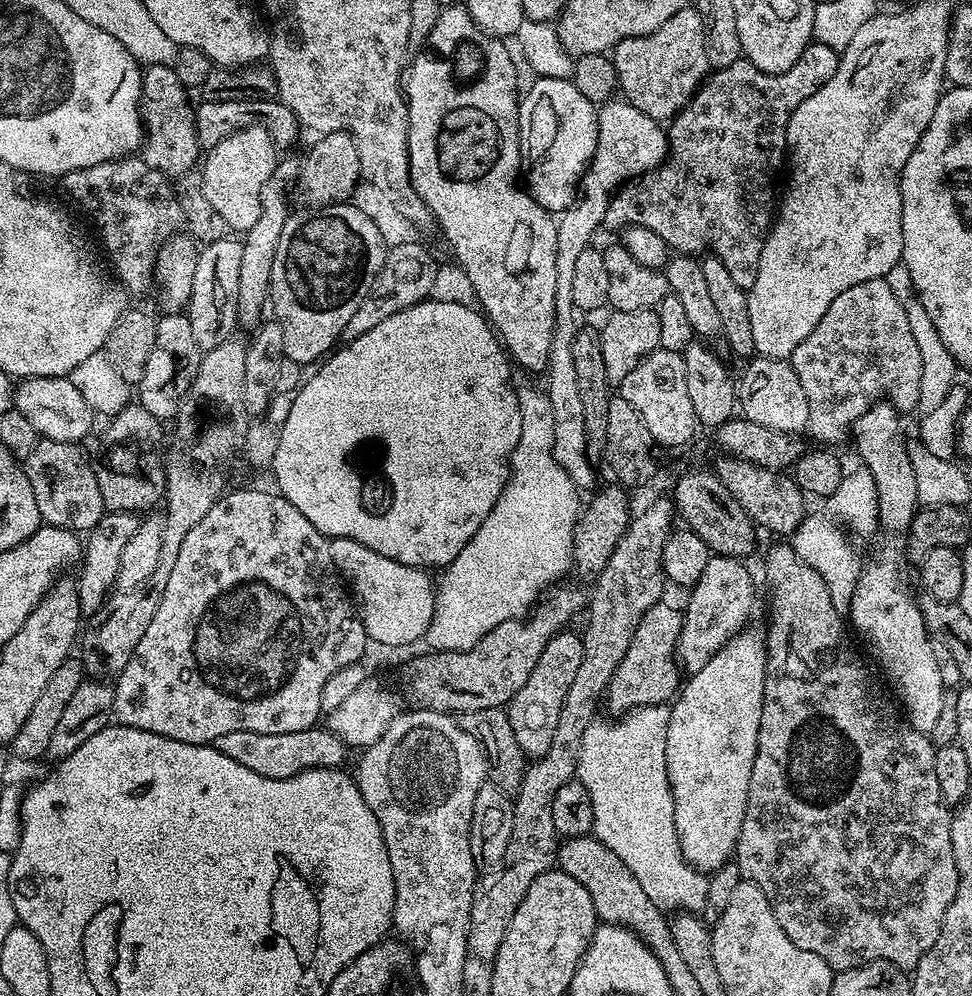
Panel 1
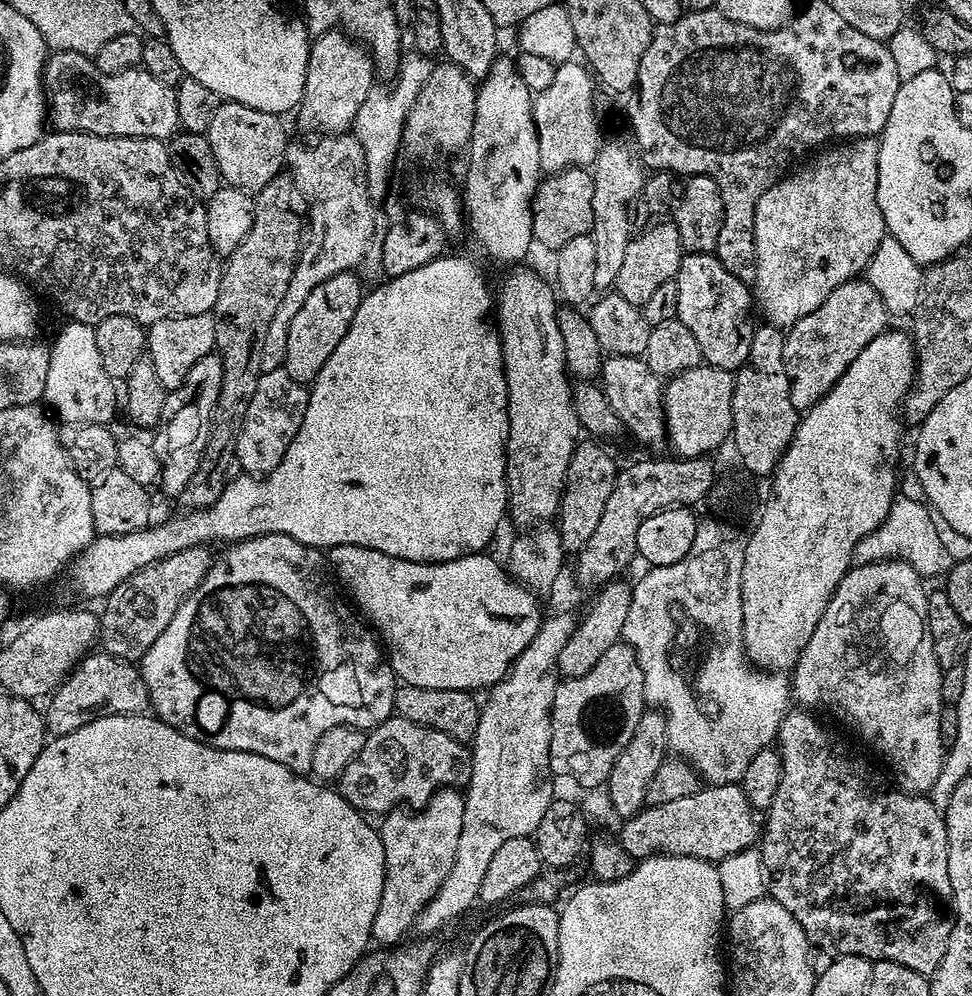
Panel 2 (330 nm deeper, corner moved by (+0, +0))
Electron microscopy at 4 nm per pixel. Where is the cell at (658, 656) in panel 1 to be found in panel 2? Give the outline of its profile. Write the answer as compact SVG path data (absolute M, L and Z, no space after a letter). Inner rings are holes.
M623 642L610 646L610 650L598 658L594 670L584 676L561 679L556 685L550 730L550 766L553 773L557 777L569 776L574 783L584 788L607 785L610 770L614 770L614 762L618 762L618 754L622 754L630 738L634 738L634 726L638 726L645 711L644 675L638 666L636 651Z

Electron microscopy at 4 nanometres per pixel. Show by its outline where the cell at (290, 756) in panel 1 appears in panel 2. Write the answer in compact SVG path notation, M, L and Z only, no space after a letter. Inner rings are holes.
M393 714L365 735L362 754L338 777L338 791L347 804L365 814L387 814L399 809L403 800L409 809L419 810L441 788L467 785L471 773L472 754L467 743Z

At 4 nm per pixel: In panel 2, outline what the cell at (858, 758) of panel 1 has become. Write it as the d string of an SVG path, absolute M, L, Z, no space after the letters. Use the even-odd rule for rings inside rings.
M790 710L780 723L778 751L782 762L782 782L778 782L778 794L774 794L774 802L766 810L768 821L766 819L763 821L762 835L758 841L760 862L764 866L766 877L767 895L782 906L786 906L790 914L794 914L794 922L802 926L813 949L821 948L824 952L832 952L828 954L833 957L861 956L873 962L878 960L898 962L898 966L910 966L910 970L918 970L918 974L931 977L932 973L938 970L946 954L946 946L954 923L950 915L952 887L944 813L927 795L902 792L899 787L891 783L888 785L862 757L855 756L826 725L819 724L811 714L813 715L808 710Z

